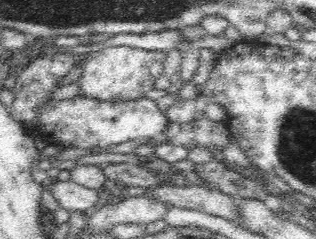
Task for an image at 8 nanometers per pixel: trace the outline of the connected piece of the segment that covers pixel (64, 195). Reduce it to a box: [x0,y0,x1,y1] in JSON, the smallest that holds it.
[48,180,99,213]

